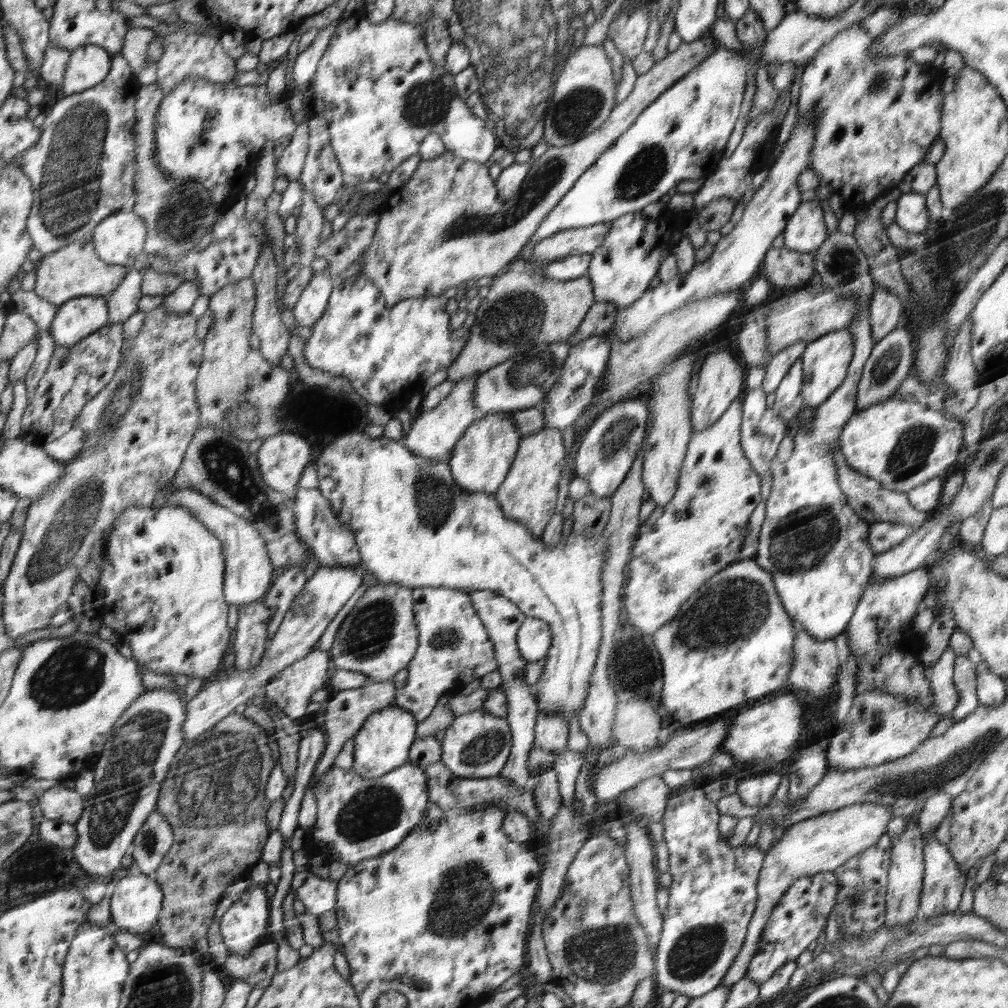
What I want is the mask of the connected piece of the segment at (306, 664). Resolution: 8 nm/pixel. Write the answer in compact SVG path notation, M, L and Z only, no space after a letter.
M313 650L289 668L282 669L263 690L264 696L273 700L278 709L292 721L300 721L310 704L314 690L320 690L328 678L328 664L332 660L328 651Z

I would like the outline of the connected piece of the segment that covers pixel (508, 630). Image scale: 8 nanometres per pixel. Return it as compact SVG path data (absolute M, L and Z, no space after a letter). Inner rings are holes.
M493 590L466 591L472 595L473 606L477 609L487 633L492 636L493 646L496 648L498 672L502 676L502 691L506 695L508 704L509 711L506 720L509 722L509 727L513 728L513 752L510 754L504 770L497 776L501 776L512 785L524 789L528 781L529 754L533 751L533 745L536 741L536 725L539 716L537 700L532 696L534 688L530 688L529 682L525 682L529 660L523 659L517 644L518 629L524 624L527 615L520 612L517 603L496 594Z

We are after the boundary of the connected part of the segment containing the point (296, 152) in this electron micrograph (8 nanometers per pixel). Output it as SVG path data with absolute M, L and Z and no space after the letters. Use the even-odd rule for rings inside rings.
M306 123L297 124L296 132L290 134L285 149L279 153L276 173L280 178L286 178L290 183L298 181L309 145L309 128Z

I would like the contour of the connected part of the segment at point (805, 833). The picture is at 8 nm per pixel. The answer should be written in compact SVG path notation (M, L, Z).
M863 802L830 813L822 813L818 817L808 818L789 826L766 853L764 868L761 869L757 882L756 912L753 913L752 920L749 922L745 944L742 945L741 952L721 982L722 986L736 985L749 972L750 961L760 949L761 935L769 922L770 914L780 904L781 898L785 896L794 881L807 874L833 872L852 856L864 852L870 845L876 845L886 834L885 828L890 820L890 811L893 809L893 806Z

